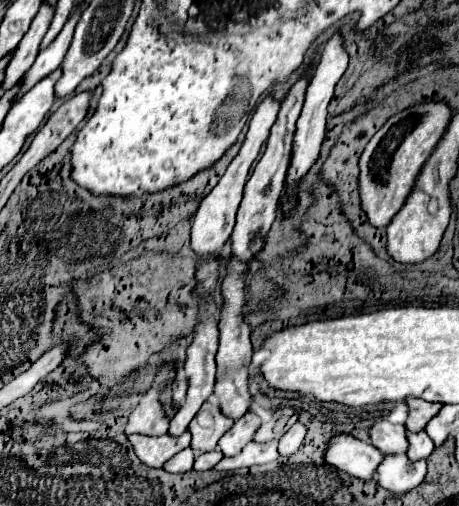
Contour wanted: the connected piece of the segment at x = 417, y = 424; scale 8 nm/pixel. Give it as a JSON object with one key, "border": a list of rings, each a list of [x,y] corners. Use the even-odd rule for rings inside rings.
{"border":[[[408,399],[408,421],[406,421],[406,427],[408,431],[412,433],[418,433],[418,431],[424,431],[428,421],[442,409],[442,405],[436,405],[436,403],[430,403],[430,401],[416,401],[416,399]]]}

